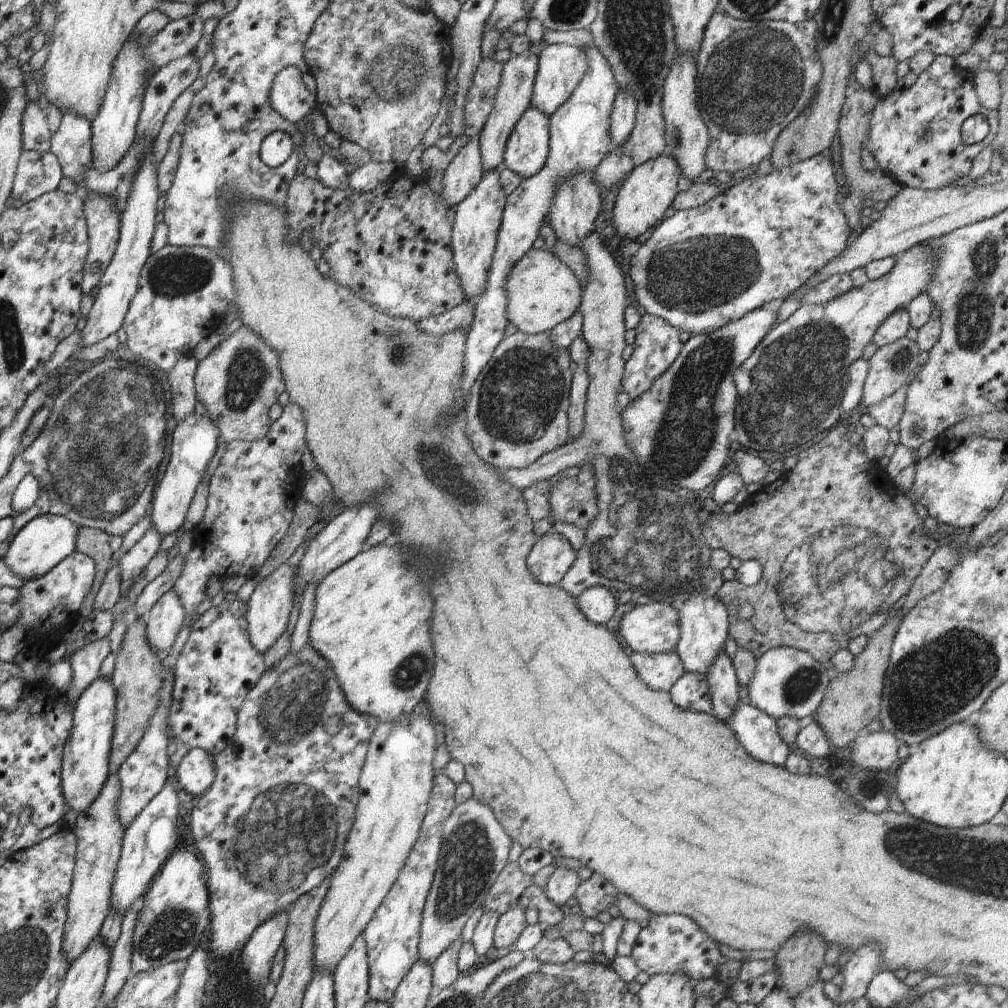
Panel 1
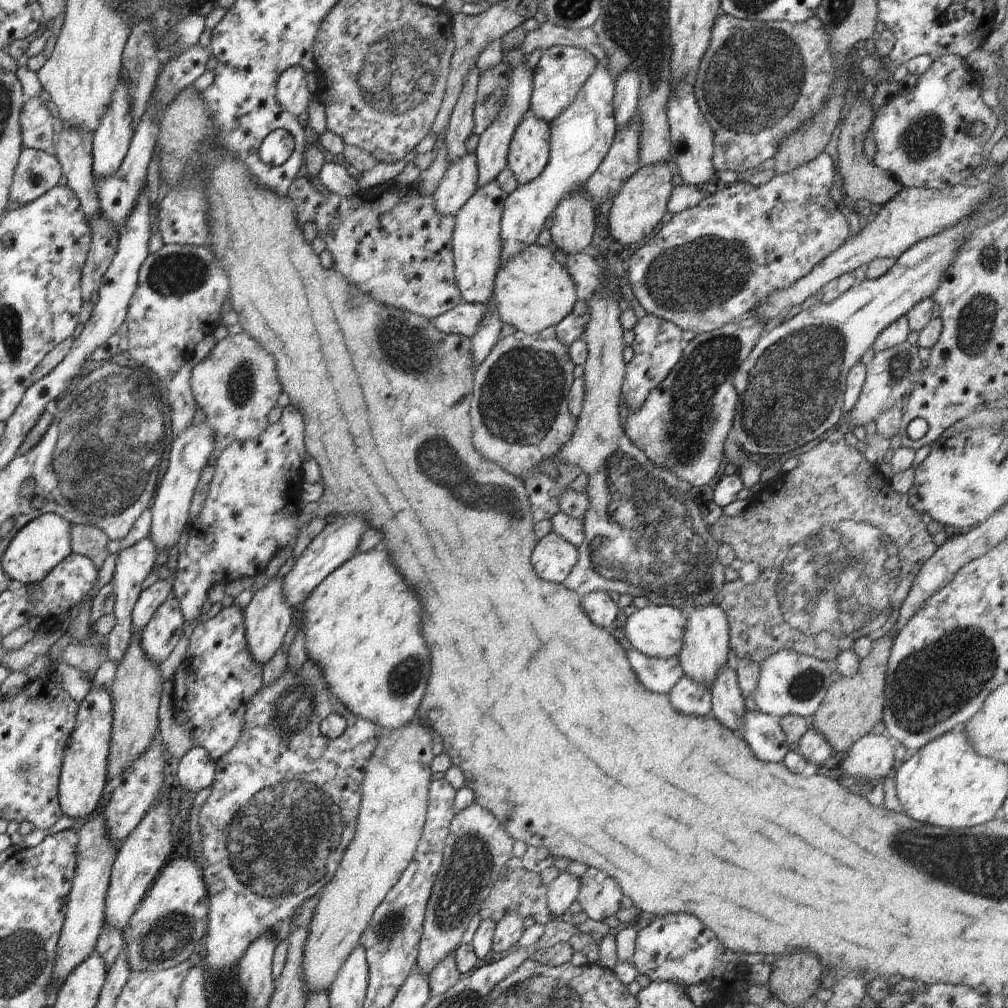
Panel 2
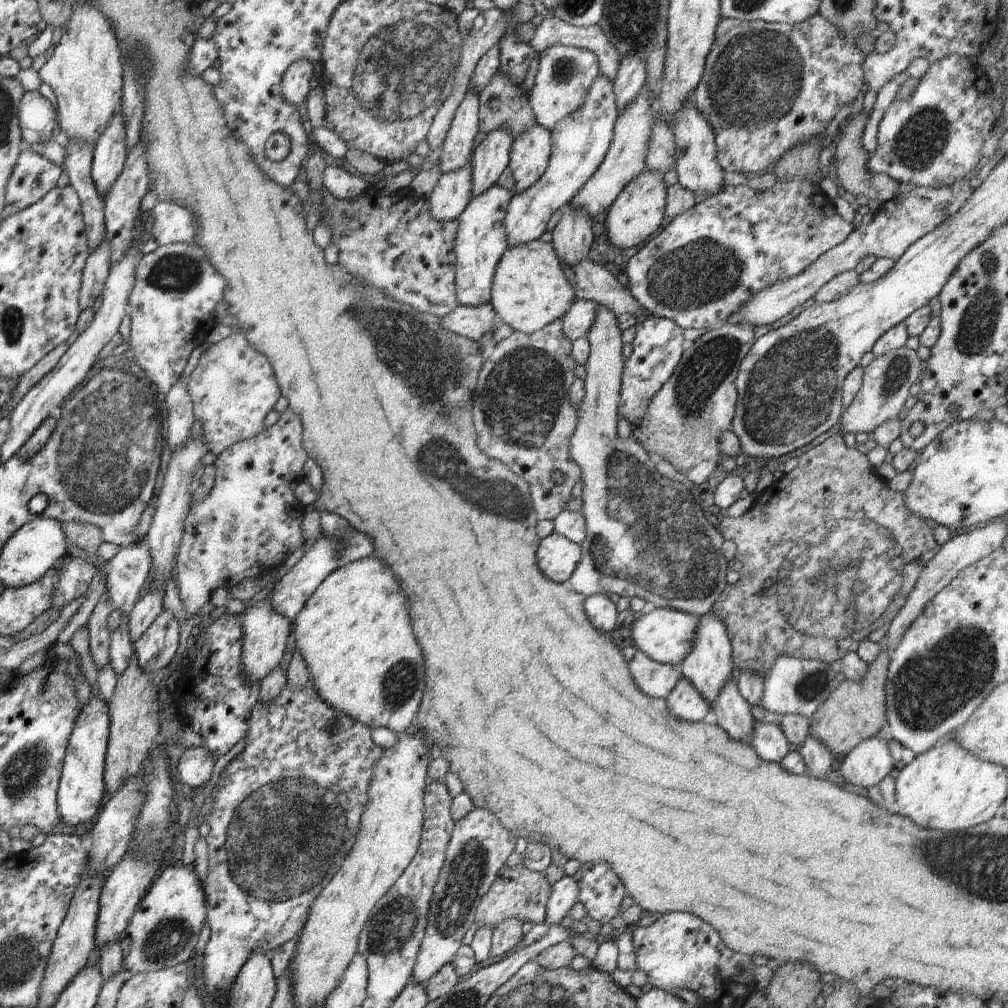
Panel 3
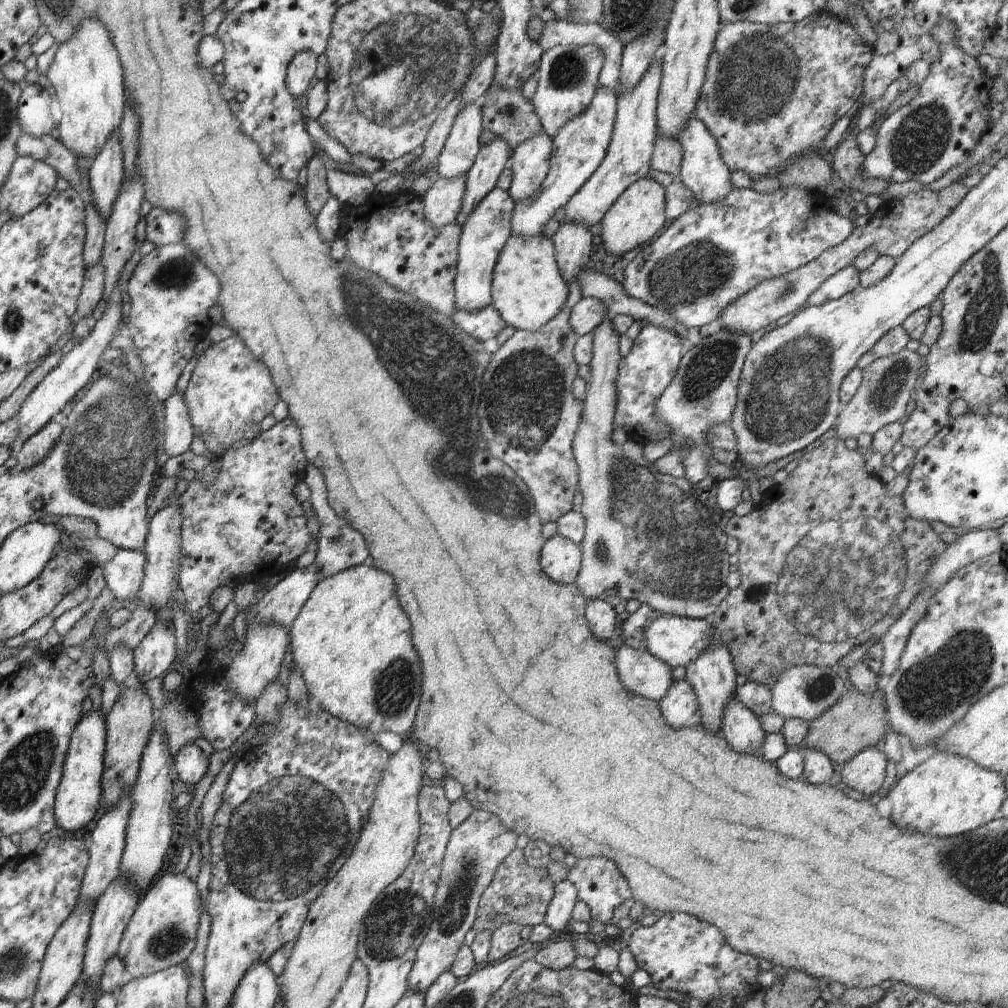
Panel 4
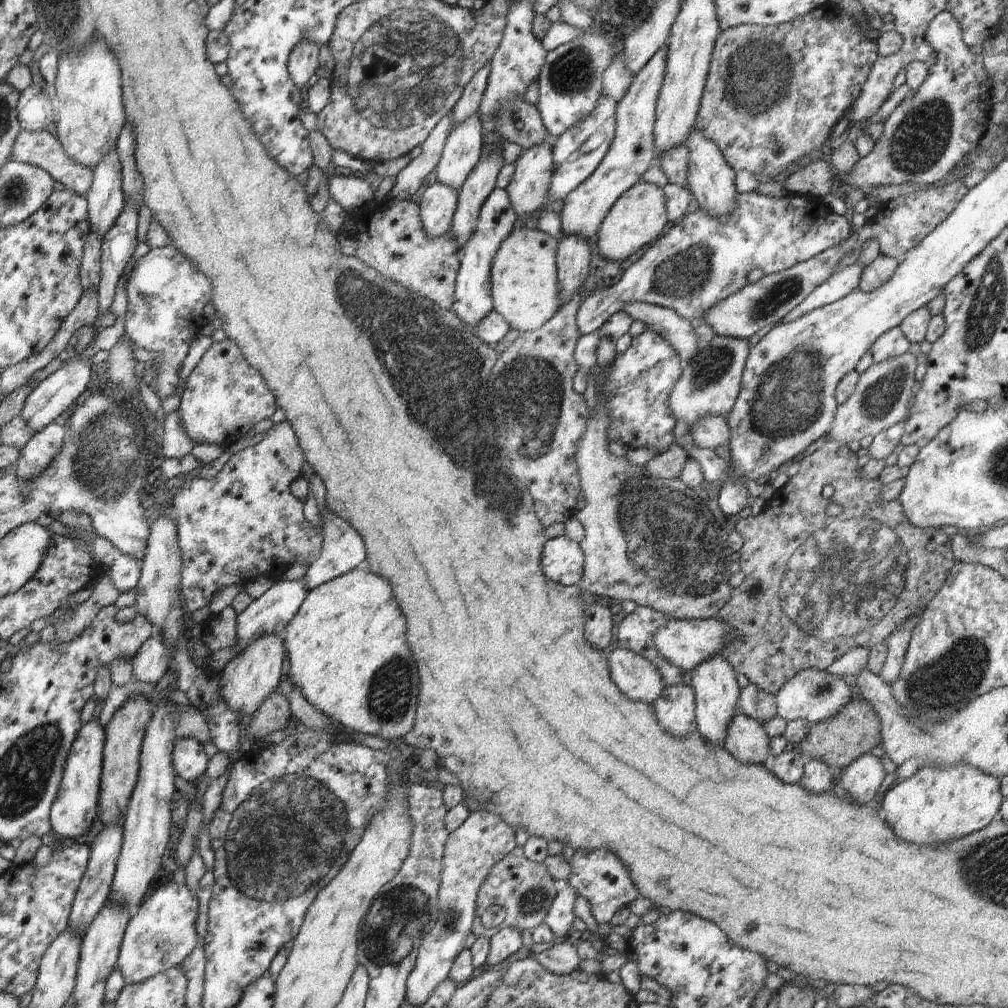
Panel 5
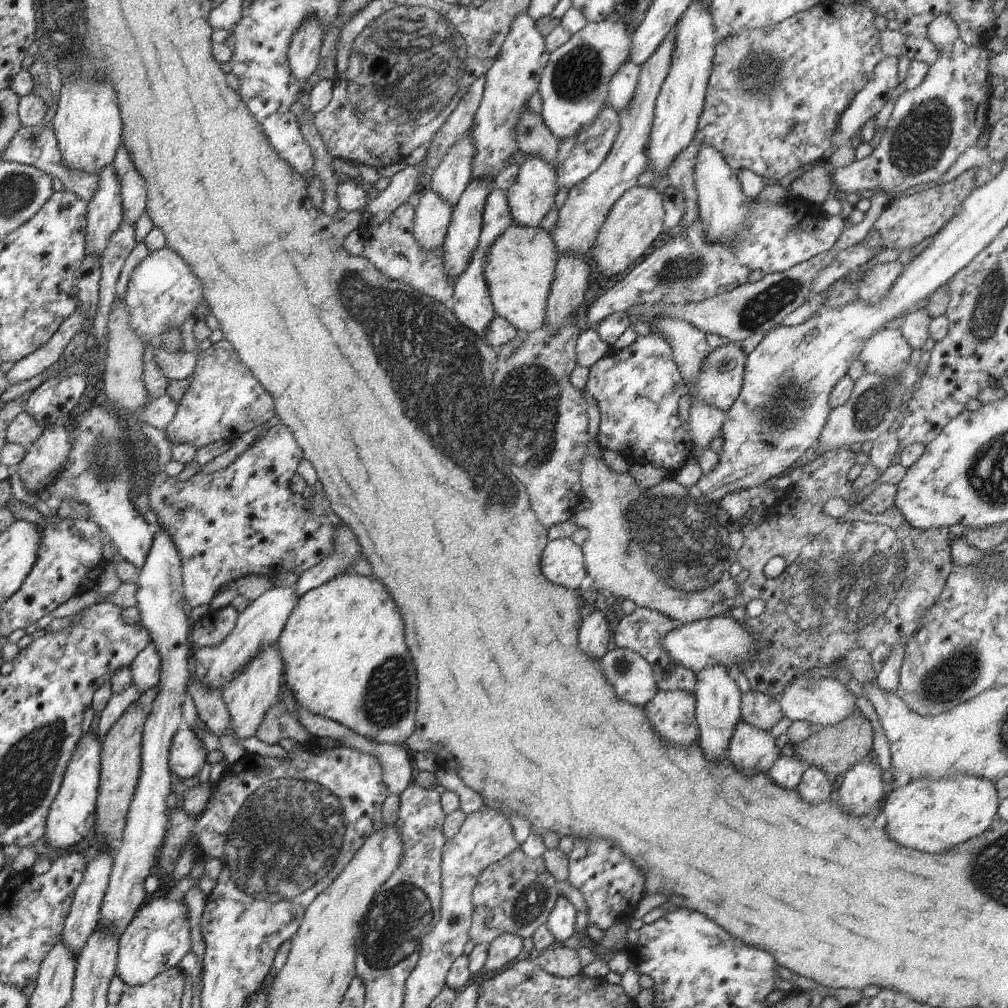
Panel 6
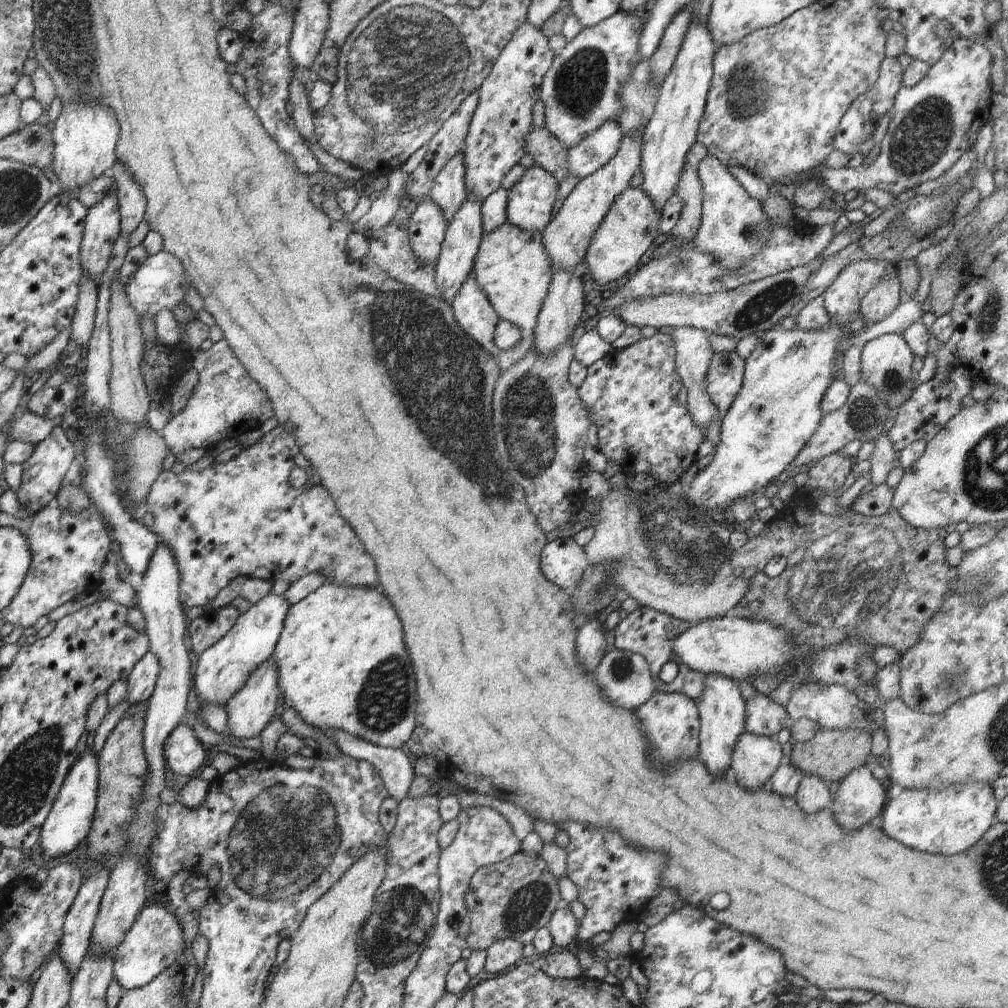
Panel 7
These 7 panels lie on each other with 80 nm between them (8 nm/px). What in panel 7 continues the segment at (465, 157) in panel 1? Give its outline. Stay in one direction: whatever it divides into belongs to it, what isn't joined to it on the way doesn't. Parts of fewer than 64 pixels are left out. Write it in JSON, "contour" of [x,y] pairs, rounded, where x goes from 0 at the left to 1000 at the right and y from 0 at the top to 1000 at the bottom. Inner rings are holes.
{"contour":[[[427,196],[415,202],[407,217],[405,232],[409,252],[419,263],[434,261],[443,224],[439,208]]]}

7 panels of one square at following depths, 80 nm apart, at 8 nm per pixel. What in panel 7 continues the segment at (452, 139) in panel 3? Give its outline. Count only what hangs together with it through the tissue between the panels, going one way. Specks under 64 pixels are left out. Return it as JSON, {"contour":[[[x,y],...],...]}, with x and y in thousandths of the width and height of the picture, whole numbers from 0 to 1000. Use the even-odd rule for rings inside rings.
{"contour":[[[456,151],[440,164],[426,190],[427,198],[439,208],[440,218],[444,222],[463,197],[460,172],[459,153]]]}

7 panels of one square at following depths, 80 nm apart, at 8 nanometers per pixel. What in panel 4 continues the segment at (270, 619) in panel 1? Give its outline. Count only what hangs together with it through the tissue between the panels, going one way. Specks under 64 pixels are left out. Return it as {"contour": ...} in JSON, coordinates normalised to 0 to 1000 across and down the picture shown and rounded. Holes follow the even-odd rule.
{"contour":[[[251,618],[245,622],[244,635],[234,651],[227,657],[222,671],[229,688],[245,695],[254,695],[278,669],[278,659],[286,649],[286,624],[272,618]]]}

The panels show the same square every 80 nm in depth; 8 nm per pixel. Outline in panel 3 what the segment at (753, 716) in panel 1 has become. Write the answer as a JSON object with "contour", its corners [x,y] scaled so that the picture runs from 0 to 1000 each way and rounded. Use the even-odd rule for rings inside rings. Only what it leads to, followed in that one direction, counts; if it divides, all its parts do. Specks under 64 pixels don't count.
{"contour":[[[749,714],[746,742],[759,755],[773,757],[784,744],[783,736],[774,720],[755,718]]]}

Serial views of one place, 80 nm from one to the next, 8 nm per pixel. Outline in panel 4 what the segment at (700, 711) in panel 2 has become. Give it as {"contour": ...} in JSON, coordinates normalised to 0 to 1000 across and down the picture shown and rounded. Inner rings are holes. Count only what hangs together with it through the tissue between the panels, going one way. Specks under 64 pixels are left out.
{"contour":[[[676,670],[669,674],[659,692],[654,694],[655,706],[667,722],[692,721],[695,718],[690,691],[685,678]]]}

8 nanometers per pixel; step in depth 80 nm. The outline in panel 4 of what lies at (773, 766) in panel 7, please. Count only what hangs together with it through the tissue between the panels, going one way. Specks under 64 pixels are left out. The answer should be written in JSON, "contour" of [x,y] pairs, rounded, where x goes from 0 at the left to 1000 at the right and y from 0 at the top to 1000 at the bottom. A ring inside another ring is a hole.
{"contour":[[[726,692],[718,705],[714,727],[732,747],[757,752],[755,742],[759,726],[752,711],[731,692]]]}

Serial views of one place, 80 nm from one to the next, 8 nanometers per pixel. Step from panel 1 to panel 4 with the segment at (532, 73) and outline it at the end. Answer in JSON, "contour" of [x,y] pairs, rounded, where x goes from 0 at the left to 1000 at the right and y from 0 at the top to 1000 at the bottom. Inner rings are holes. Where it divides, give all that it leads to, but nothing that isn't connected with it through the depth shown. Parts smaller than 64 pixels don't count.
{"contour":[[[494,136],[486,143],[477,145],[470,163],[462,173],[458,204],[451,220],[456,226],[468,212],[472,203],[493,185],[496,172],[506,161],[505,143]]]}

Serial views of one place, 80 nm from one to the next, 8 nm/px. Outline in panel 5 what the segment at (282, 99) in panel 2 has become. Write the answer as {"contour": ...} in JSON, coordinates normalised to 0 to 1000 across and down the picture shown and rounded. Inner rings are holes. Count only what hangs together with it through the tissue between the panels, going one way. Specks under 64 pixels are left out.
{"contour":[[[300,41],[290,48],[285,60],[285,70],[297,88],[314,70],[316,49],[316,46],[310,41]]]}

